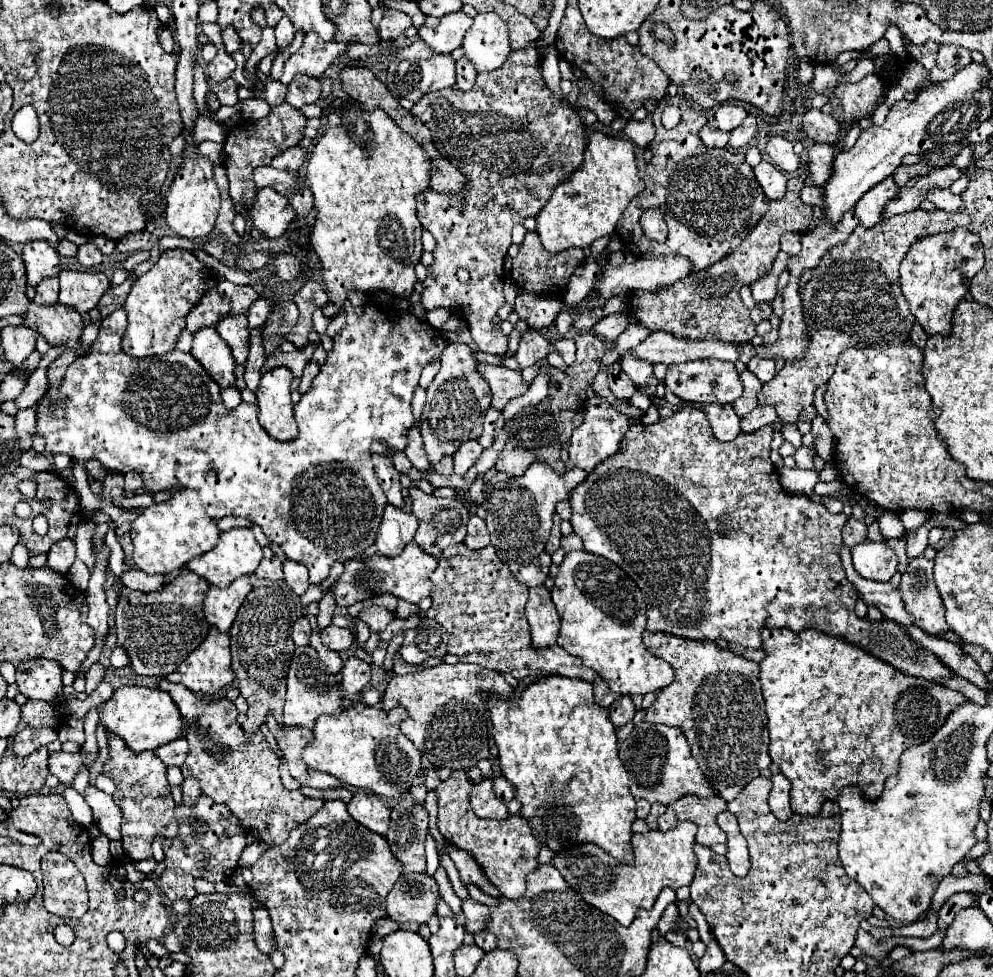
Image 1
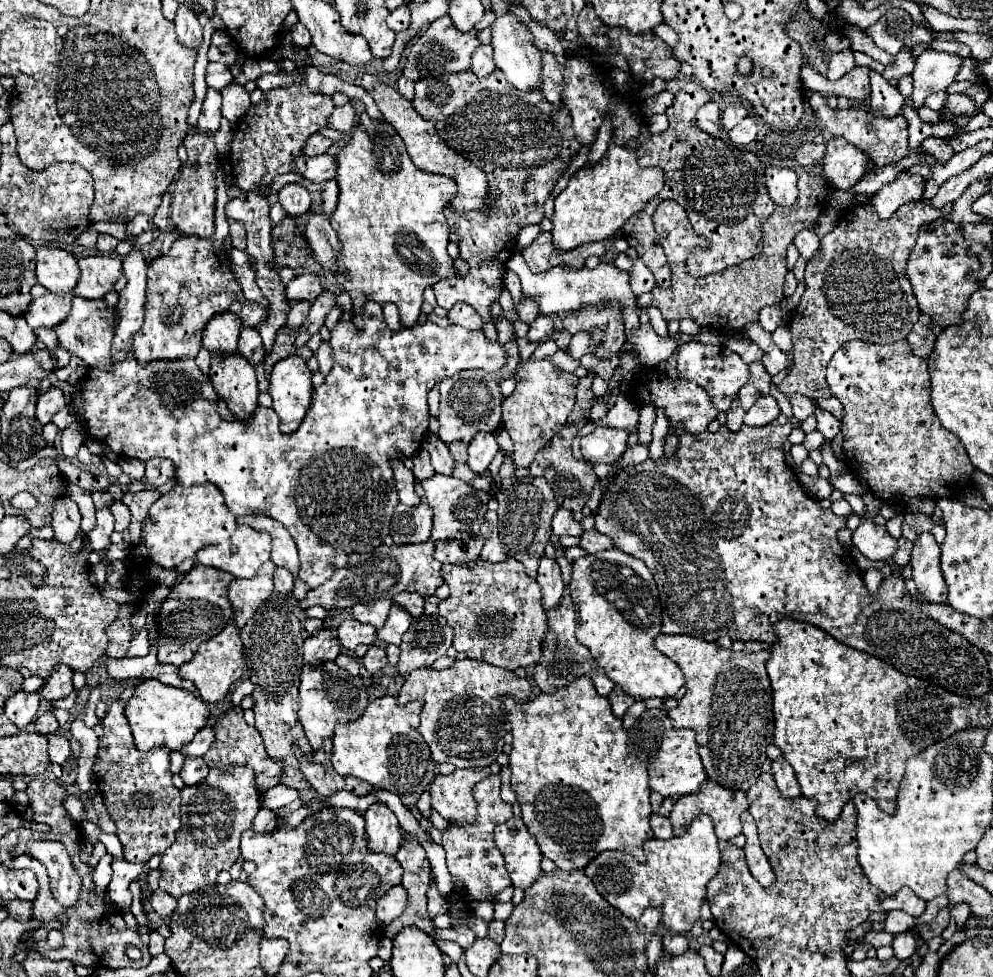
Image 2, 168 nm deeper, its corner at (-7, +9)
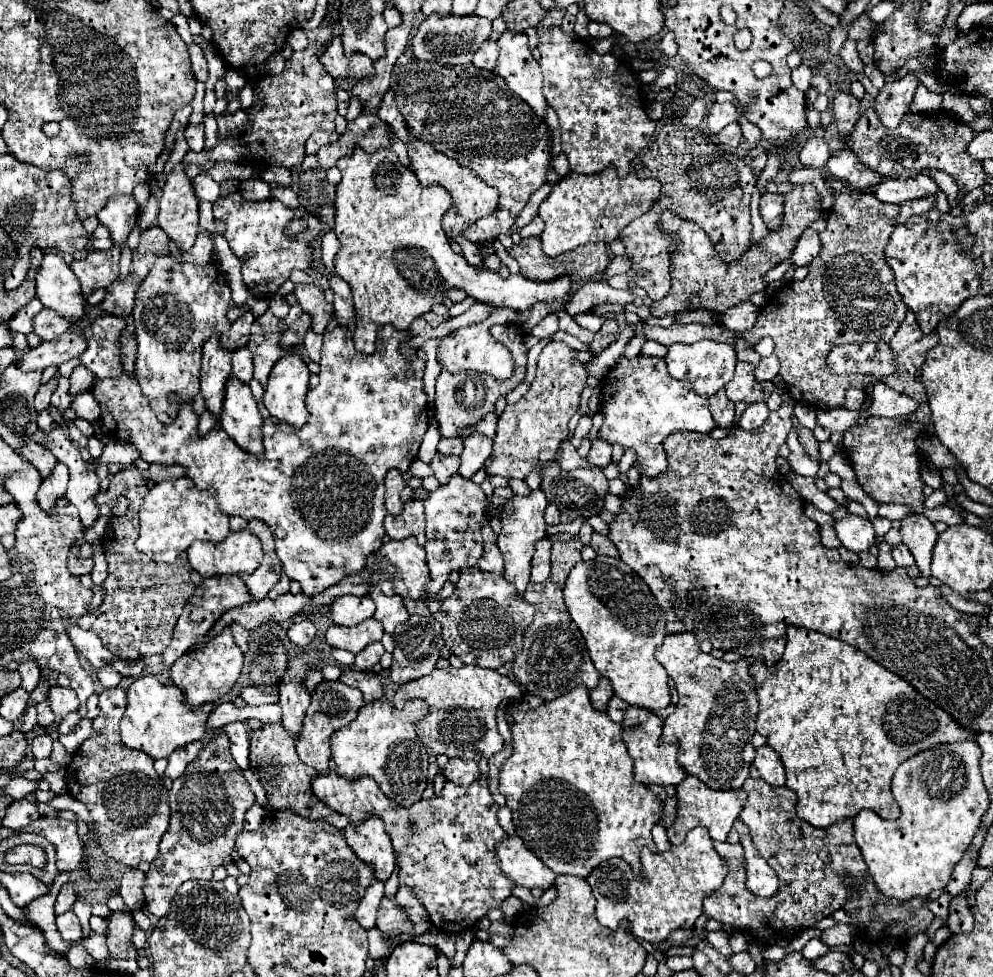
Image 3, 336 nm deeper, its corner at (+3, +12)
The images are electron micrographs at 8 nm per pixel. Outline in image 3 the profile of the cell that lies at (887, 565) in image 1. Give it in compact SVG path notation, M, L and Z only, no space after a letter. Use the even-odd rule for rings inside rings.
M848 513L844 519L836 521L834 529L836 529L836 535L842 541L842 545L854 553L868 551L876 539L872 521L852 515L852 513Z

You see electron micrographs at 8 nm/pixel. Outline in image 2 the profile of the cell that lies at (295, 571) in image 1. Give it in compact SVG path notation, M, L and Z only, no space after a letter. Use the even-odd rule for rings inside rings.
M258 514L258 516L240 516L237 518L237 523L254 526L256 530L268 532L272 536L272 544L274 544L272 562L276 566L288 568L294 576L298 576L300 562L298 562L296 544L292 540L292 536L288 534L288 530L280 522L276 522L274 518L264 516L264 514Z

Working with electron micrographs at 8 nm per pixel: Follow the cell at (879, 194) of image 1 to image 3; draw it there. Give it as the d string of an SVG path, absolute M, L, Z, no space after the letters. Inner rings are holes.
M916 175L910 179L884 179L878 189L876 189L876 197L882 203L896 203L902 205L904 201L910 199L920 199L920 197L928 197L938 193L938 185L928 177L928 175Z

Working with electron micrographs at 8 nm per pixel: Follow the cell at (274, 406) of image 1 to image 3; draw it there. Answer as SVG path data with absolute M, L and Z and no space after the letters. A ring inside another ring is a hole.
M286 355L282 357L270 371L270 379L266 383L266 389L264 389L264 405L268 409L268 413L284 423L288 423L290 427L294 429L300 429L306 421L308 421L308 411L306 411L306 393L308 393L308 377L310 377L310 371L306 367L306 363L296 357L296 355Z

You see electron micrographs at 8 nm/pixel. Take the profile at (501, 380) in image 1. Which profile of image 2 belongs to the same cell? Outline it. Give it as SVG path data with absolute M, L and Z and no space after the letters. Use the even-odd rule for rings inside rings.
M536 360L522 362L518 366L516 378L520 384L514 394L504 398L502 402L502 426L510 434L514 442L512 462L516 468L528 468L538 450L542 450L566 424L566 418L576 402L576 386L578 376L574 372L560 370L552 360Z

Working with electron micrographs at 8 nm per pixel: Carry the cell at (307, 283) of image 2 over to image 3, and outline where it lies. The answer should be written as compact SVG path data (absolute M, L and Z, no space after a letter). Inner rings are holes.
M314 283L296 285L294 287L294 295L298 299L298 305L312 315L312 319L314 319L312 331L322 335L326 325L328 325L328 321L330 321L330 317L334 315L334 307L324 301L324 293Z

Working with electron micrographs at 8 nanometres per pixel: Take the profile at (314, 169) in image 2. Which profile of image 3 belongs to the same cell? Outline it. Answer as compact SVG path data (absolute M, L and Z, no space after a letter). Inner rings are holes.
M360 115L352 123L348 123L346 131L336 143L326 145L316 153L318 163L322 169L334 167L340 157L352 153L356 143L360 143L360 147L364 147L368 153L374 153L378 147L390 145L388 131L390 127L382 119L378 119L378 115Z

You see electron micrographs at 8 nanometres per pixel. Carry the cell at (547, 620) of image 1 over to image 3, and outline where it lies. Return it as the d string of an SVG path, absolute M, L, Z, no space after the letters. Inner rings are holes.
M540 539L536 543L536 553L532 557L532 583L544 583L550 579L550 547L548 539Z

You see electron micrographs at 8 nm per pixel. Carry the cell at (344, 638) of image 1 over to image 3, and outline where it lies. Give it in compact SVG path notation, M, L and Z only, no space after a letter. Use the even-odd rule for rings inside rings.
M366 619L364 623L360 623L356 627L338 627L338 625L328 627L326 641L330 647L338 647L338 649L358 653L368 643L380 641L382 635L384 635L382 625L376 619Z

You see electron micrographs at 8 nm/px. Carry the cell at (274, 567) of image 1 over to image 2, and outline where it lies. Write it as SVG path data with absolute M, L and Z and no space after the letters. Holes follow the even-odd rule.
M276 568L276 590L282 594L290 594L294 586L294 578L286 568Z

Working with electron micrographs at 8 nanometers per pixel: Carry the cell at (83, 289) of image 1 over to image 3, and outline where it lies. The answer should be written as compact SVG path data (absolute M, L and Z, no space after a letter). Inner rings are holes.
M112 247L108 251L92 251L80 261L72 261L72 271L80 279L82 295L90 297L98 287L108 287L118 277L120 249Z

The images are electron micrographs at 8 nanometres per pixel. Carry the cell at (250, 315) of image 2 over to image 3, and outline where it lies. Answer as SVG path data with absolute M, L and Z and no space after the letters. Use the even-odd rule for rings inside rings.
M244 311L232 325L228 331L224 331L220 335L220 343L224 347L228 347L230 351L238 349L238 347L244 347L248 343L248 337L250 337L250 327L254 323L254 315L252 311Z

